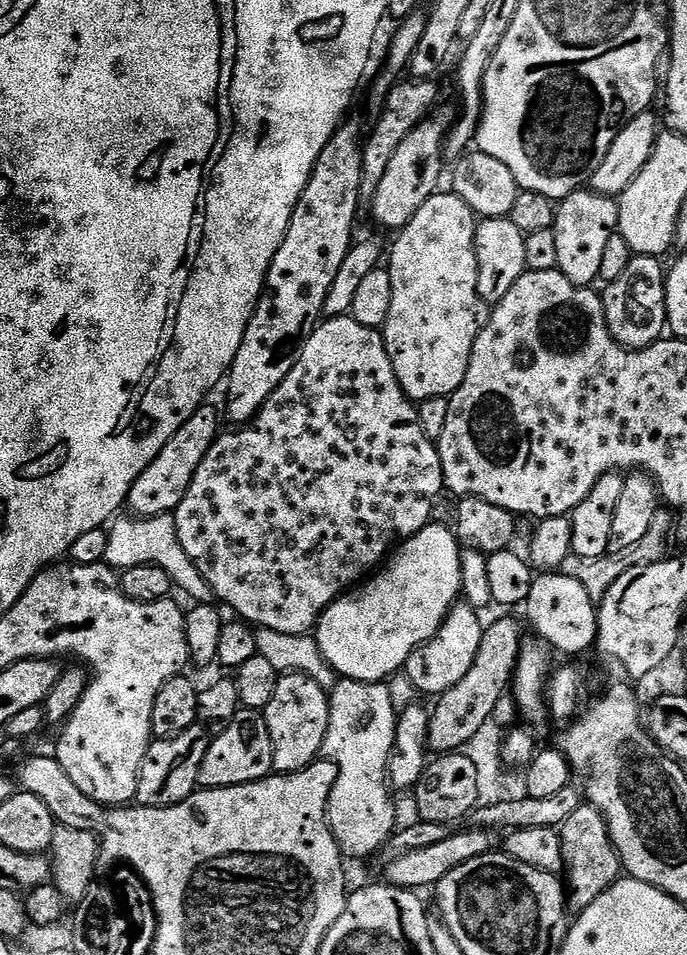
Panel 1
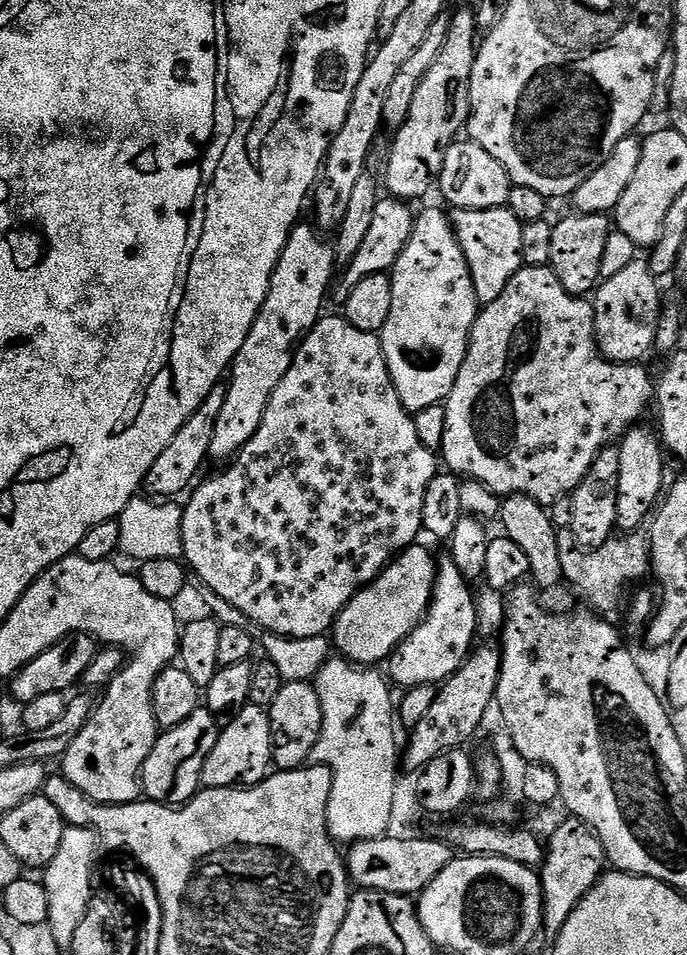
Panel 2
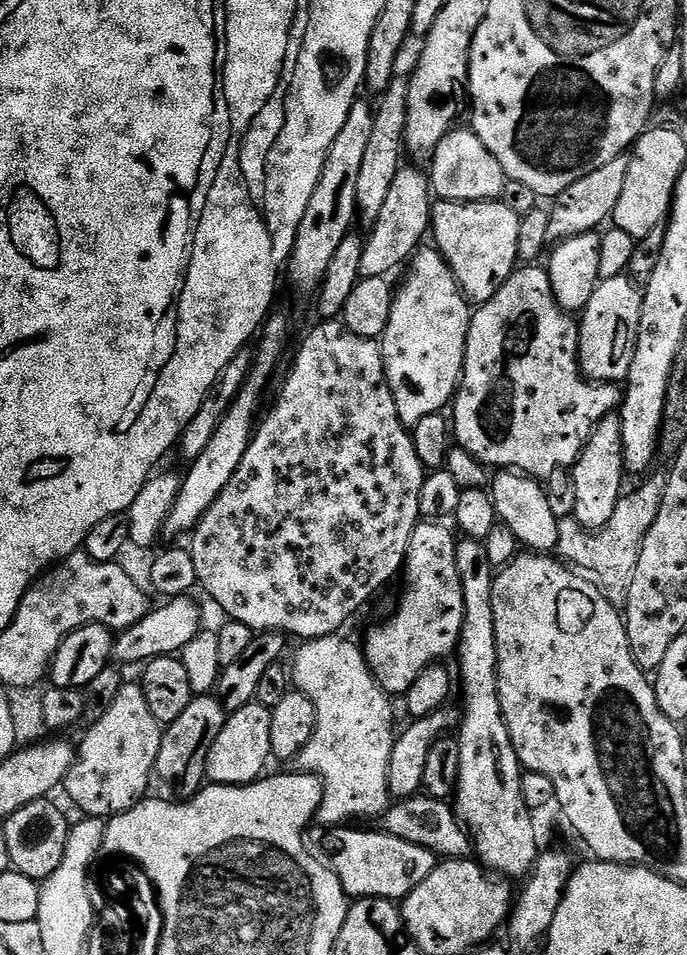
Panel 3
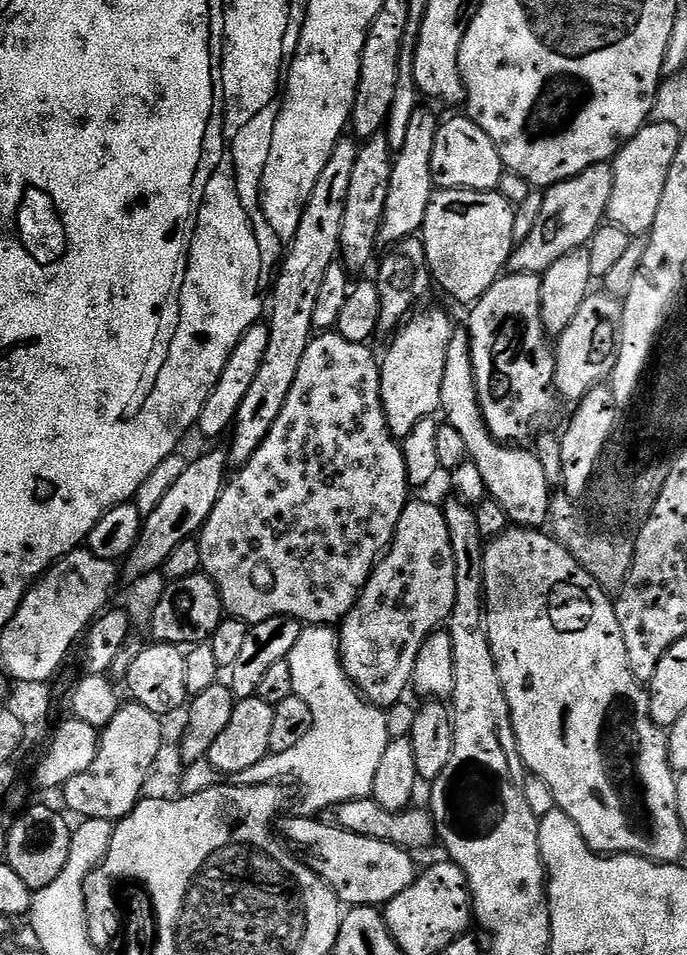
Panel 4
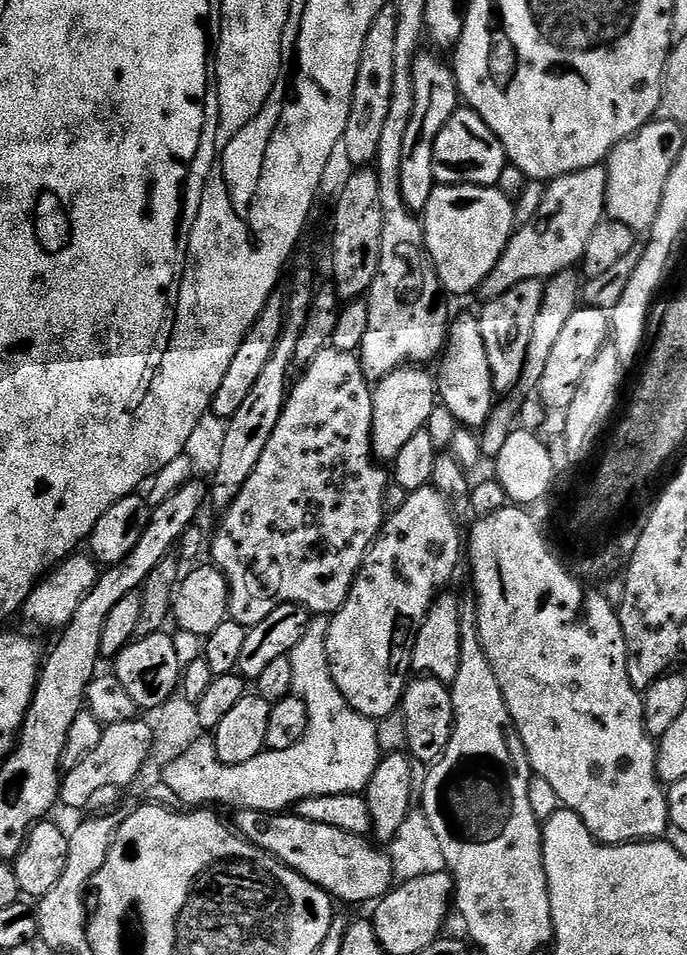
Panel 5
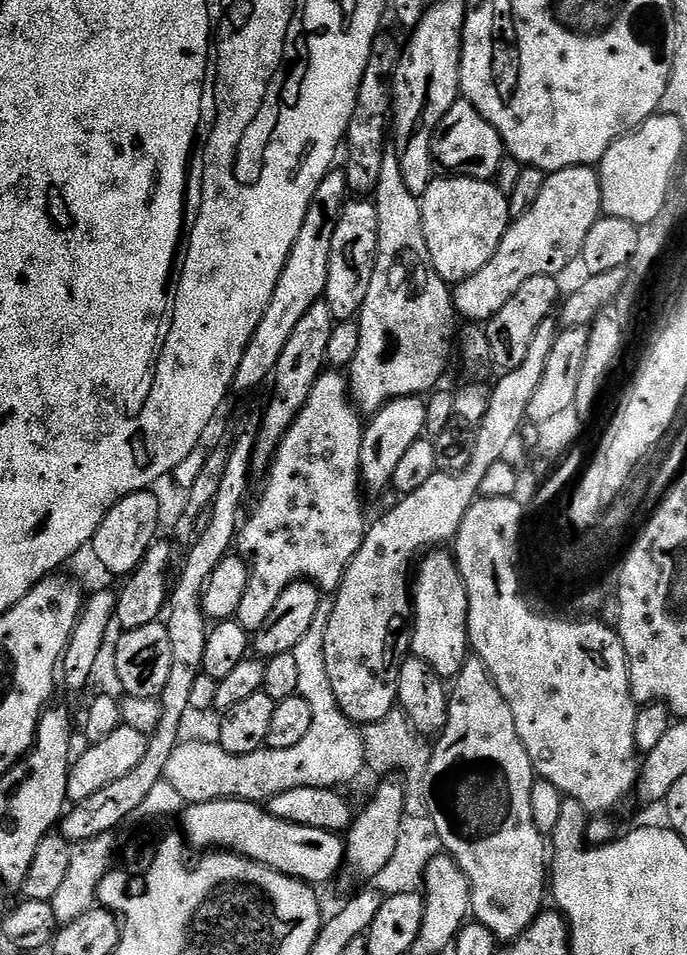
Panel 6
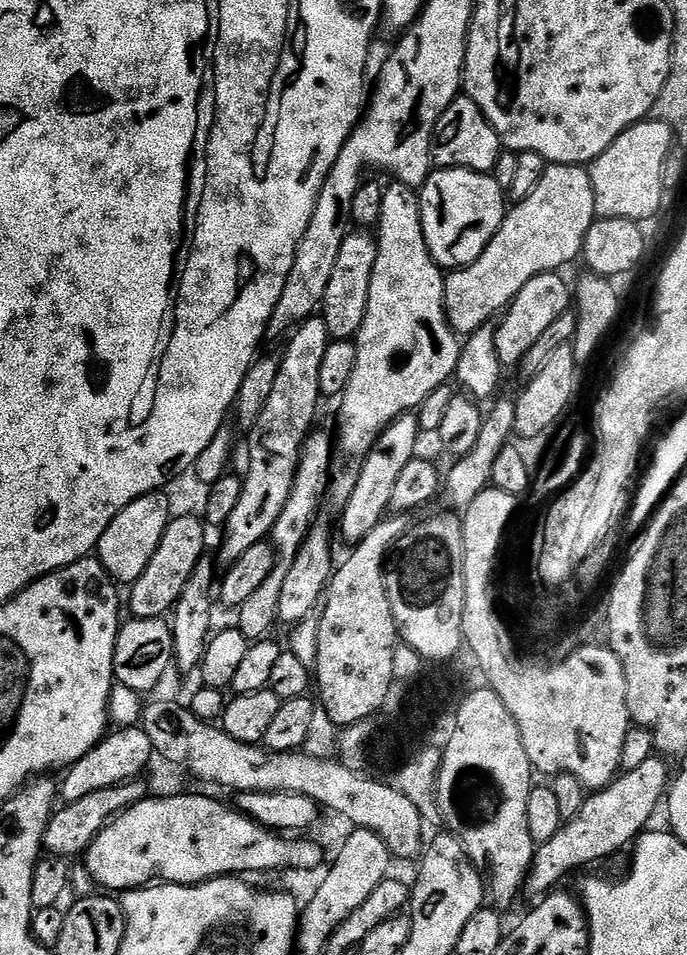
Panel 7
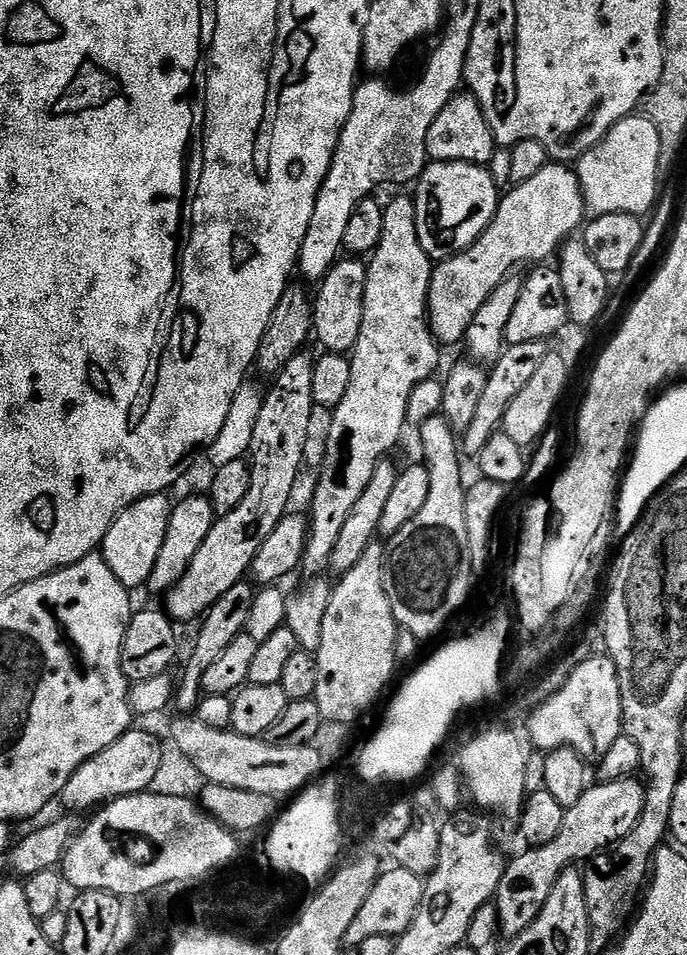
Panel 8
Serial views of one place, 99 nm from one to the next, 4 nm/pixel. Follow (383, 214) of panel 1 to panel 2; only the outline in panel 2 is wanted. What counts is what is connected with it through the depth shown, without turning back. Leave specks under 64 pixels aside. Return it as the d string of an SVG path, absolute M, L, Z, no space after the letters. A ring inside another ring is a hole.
M471 7L460 8L451 13L451 18L446 43L414 94L410 118L406 118L392 138L388 169L384 172L384 180L388 183L387 195L405 202L413 202L419 196L426 195L431 188L433 191L437 187L442 174L442 162L446 162L446 150L450 150L450 146L467 129L468 117L472 115L470 74L474 74L478 47L476 13Z

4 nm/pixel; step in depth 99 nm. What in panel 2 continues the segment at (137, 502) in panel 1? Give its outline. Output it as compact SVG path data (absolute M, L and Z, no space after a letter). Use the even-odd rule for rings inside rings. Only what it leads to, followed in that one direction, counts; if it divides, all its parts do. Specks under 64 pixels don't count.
M227 383L216 384L214 390L210 390L206 402L202 402L202 406L198 406L196 413L184 423L182 430L178 430L178 434L174 434L170 446L166 446L166 450L162 450L162 454L158 454L158 462L154 462L154 466L150 466L148 476L144 480L144 488L152 491L149 493L153 497L176 498L179 492L187 493L189 491L190 485L197 479L195 476L199 474L204 460L209 459L210 438L214 438L214 422L218 422L222 402L226 402L227 389Z

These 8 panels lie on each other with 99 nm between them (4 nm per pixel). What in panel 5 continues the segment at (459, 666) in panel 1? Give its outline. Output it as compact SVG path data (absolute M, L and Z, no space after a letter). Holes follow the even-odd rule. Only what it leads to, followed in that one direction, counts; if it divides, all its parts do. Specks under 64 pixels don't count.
M429 486L420 488L417 492L407 493L403 499L404 505L393 516L391 513L385 519L384 525L380 527L380 533L376 535L376 541L372 543L372 549L366 554L366 558L350 586L350 594L346 598L346 602L329 619L328 637L326 638L326 654L328 655L330 674L334 678L338 690L342 690L342 698L346 698L346 702L350 706L354 706L354 710L358 710L358 714L362 714L366 718L377 722L386 719L388 715L394 714L399 709L400 699L404 696L404 687L408 684L410 673L412 672L412 651L414 650L416 635L420 633L422 622L426 618L428 611L432 609L432 604L435 602L437 595L447 589L444 587L451 582L452 575L455 574L460 560L462 564L462 532L460 536L459 530L456 529L459 528L458 522L450 514L442 494L438 494L435 488Z

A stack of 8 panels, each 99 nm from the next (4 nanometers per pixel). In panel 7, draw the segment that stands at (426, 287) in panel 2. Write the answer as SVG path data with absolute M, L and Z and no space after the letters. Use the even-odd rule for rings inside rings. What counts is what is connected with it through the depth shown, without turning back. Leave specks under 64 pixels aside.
M415 415L400 416L392 423L382 435L368 457L362 461L358 486L354 486L354 494L350 494L350 502L339 513L340 526L344 534L344 540L348 546L355 546L378 526L390 512L390 497L394 486L398 483L398 477L402 475L403 468L411 460L417 459L416 447L420 444L422 431Z

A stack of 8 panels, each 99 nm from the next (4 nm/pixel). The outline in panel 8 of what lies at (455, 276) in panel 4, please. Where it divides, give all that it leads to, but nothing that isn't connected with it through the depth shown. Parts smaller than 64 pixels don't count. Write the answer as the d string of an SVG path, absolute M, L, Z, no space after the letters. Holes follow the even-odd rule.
M441 160L429 163L415 181L414 199L416 202L416 217L418 218L418 242L422 242L422 250L431 256L433 261L447 260L448 257L466 250L490 226L496 208L500 205L501 193L496 187L494 178L488 173L487 167L466 162L442 162Z

